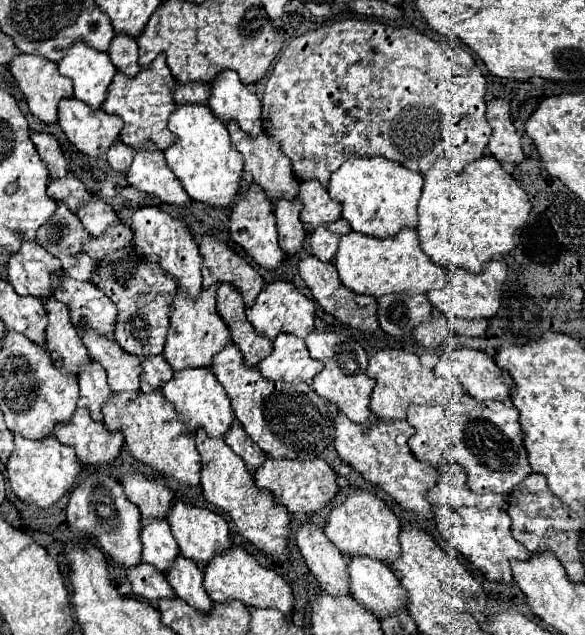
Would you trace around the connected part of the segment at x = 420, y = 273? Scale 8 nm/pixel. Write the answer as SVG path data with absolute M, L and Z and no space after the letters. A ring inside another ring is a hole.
M412 227L400 229L390 239L378 239L372 235L350 231L344 237L340 237L334 261L336 261L340 281L348 289L364 295L374 295L374 297L380 297L384 293L396 293L396 291L428 293L430 289L442 289L446 283L444 281L446 269L426 257L426 253L420 249L418 233Z

